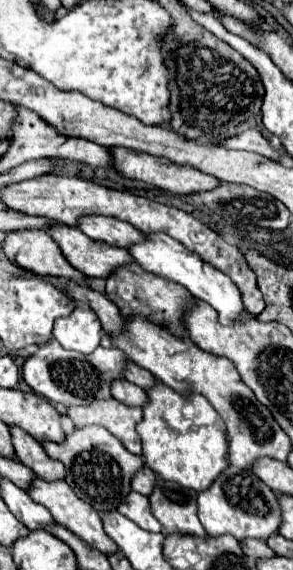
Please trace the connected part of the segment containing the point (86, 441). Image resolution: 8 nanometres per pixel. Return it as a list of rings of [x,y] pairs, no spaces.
[[[99,425],[77,427],[73,433],[67,433],[63,443],[41,443],[43,449],[51,459],[57,459],[65,465],[65,481],[75,491],[79,499],[89,503],[99,513],[117,509],[117,505],[127,497],[131,491],[131,477],[133,473],[143,467],[139,455],[129,453],[119,439],[115,439],[107,429]]]

